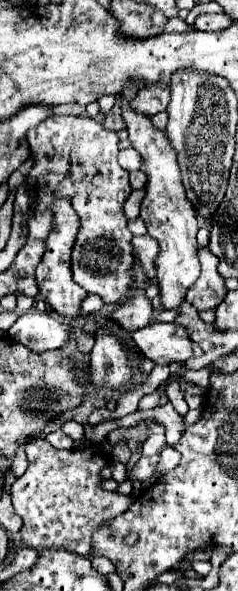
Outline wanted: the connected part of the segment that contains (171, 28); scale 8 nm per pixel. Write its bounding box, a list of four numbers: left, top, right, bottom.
[165,18,195,32]

